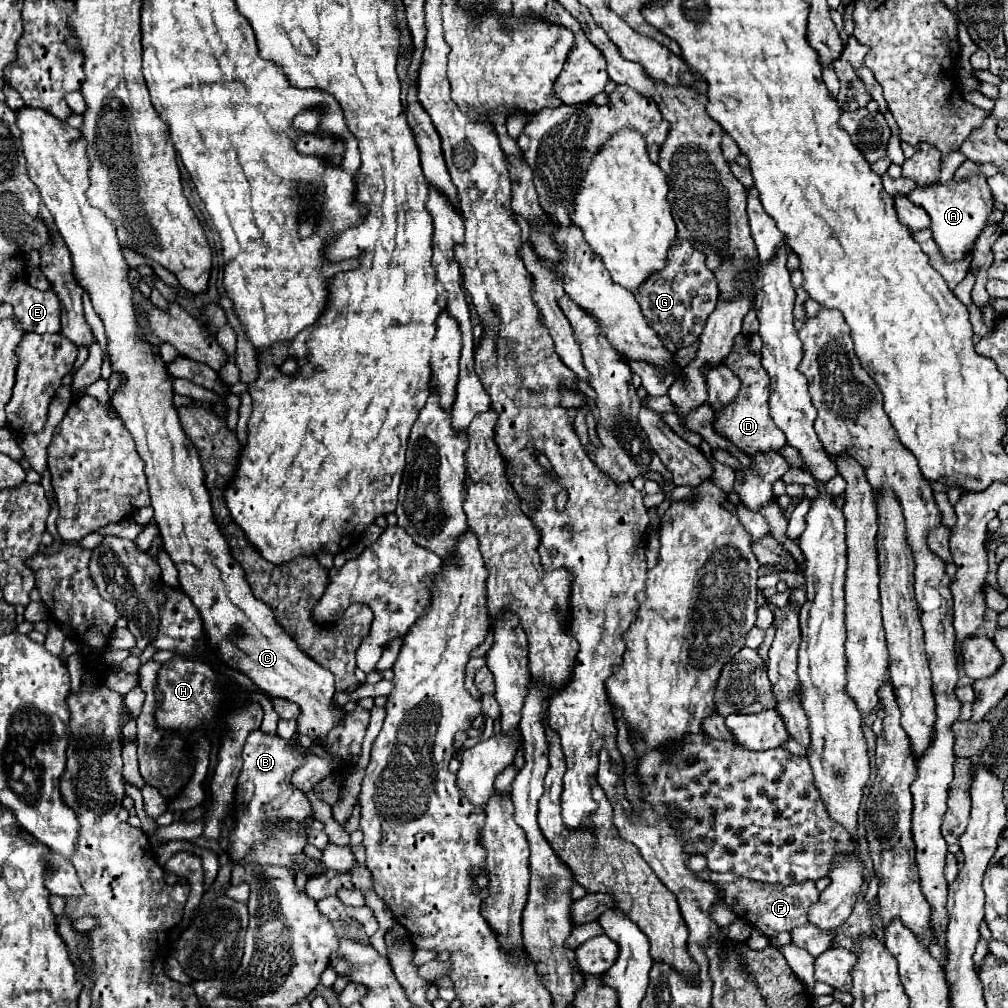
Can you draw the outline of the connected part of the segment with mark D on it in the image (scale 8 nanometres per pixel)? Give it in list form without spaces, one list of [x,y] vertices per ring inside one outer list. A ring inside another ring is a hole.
[[[741,333],[735,339],[735,349],[731,351],[731,357],[727,357],[725,365],[729,369],[733,369],[737,373],[737,377],[741,379],[741,391],[739,397],[727,407],[723,409],[723,413],[719,413],[719,417],[715,419],[715,429],[727,437],[735,447],[741,447],[747,453],[765,453],[765,451],[779,451],[779,447],[785,445],[783,441],[783,433],[779,433],[779,429],[775,429],[775,423],[771,421],[769,415],[769,377],[767,373],[761,369],[761,361],[759,355],[749,353],[749,343],[747,337]]]

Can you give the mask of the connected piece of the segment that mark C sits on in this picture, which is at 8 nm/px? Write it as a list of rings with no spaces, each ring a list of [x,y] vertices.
[[[23,107],[17,113],[17,125],[23,131],[21,141],[23,141],[23,153],[27,159],[29,177],[37,185],[45,207],[51,211],[67,249],[71,251],[75,281],[89,293],[93,309],[105,325],[107,357],[113,373],[121,375],[121,385],[111,395],[111,407],[115,409],[115,413],[119,413],[119,419],[123,421],[125,429],[131,433],[135,441],[135,449],[145,463],[151,505],[155,509],[155,523],[161,531],[163,549],[169,553],[171,561],[179,569],[181,591],[193,601],[193,605],[197,607],[203,619],[207,645],[211,645],[211,649],[219,655],[219,659],[227,667],[245,673],[267,695],[295,701],[301,711],[297,719],[299,721],[297,731],[311,737],[313,741],[321,741],[345,715],[343,709],[337,709],[331,703],[335,695],[335,677],[331,677],[331,673],[327,673],[327,669],[323,669],[321,665],[315,665],[315,661],[311,661],[309,657],[303,657],[303,653],[295,649],[295,641],[291,641],[291,637],[287,637],[287,633],[283,633],[283,629],[275,625],[275,617],[271,617],[271,609],[267,609],[263,601],[253,597],[251,587],[247,585],[243,567],[231,557],[231,551],[227,549],[227,541],[223,541],[223,535],[215,525],[199,453],[195,445],[187,441],[187,435],[177,417],[177,409],[173,405],[173,395],[175,395],[173,379],[169,377],[167,365],[163,363],[161,355],[155,353],[151,349],[151,343],[141,335],[139,311],[135,309],[135,303],[133,303],[133,285],[129,283],[129,265],[121,253],[121,245],[115,233],[115,223],[109,221],[109,217],[101,209],[91,207],[91,203],[85,197],[85,191],[89,187],[89,159],[85,155],[87,141],[83,139],[79,129],[69,127],[65,121],[51,117],[43,109]]]

